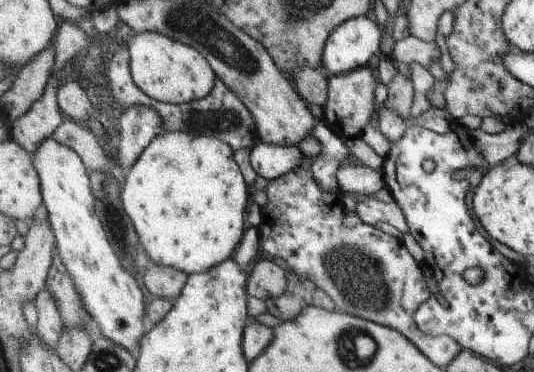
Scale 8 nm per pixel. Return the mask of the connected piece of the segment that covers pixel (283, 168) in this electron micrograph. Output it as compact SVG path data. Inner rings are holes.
M260 142L251 149L250 160L256 174L267 181L278 179L305 163L305 156L296 146Z

